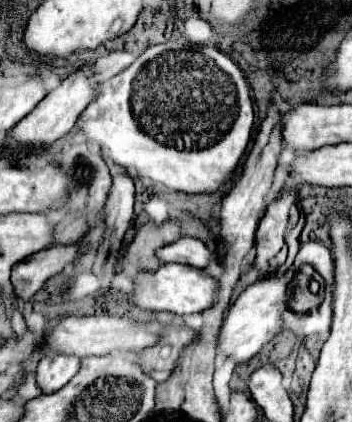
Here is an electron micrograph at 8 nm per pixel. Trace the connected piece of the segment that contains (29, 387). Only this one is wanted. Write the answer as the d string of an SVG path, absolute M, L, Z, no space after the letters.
M27 374L25 376L25 382L19 386L19 398L23 398L27 402L27 400L33 400L35 396L41 396L41 394L43 394L43 390L37 386L35 376L33 374Z

